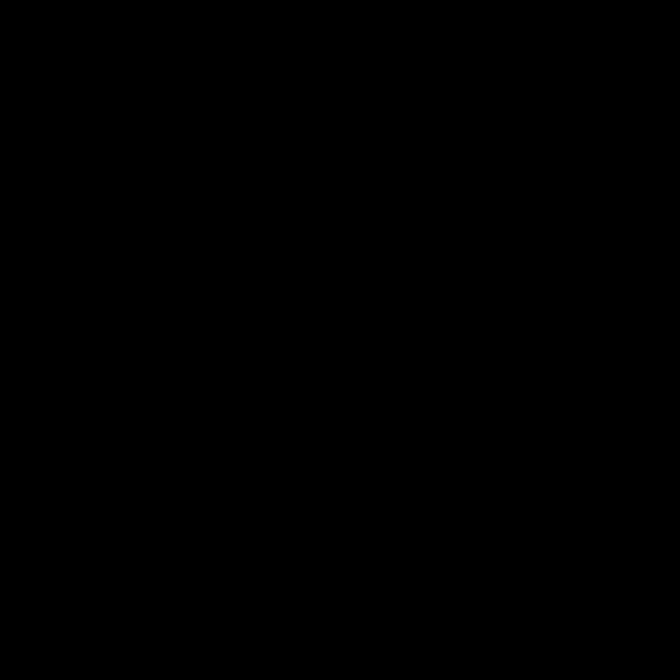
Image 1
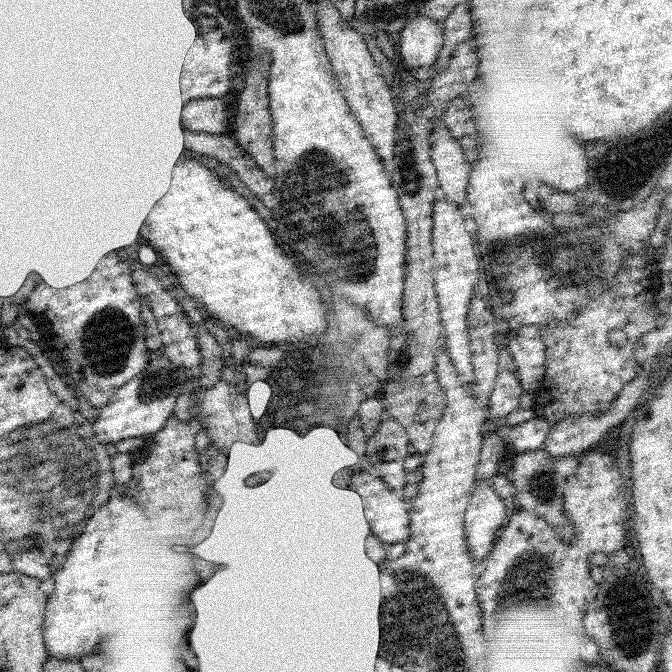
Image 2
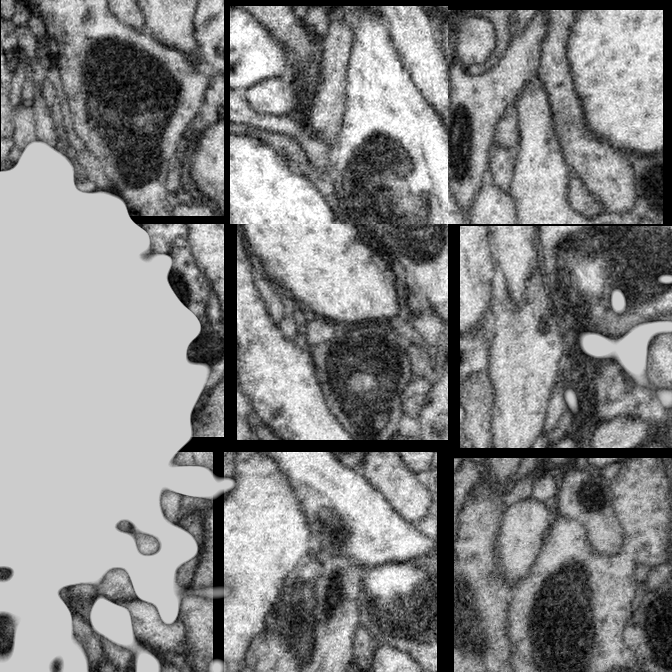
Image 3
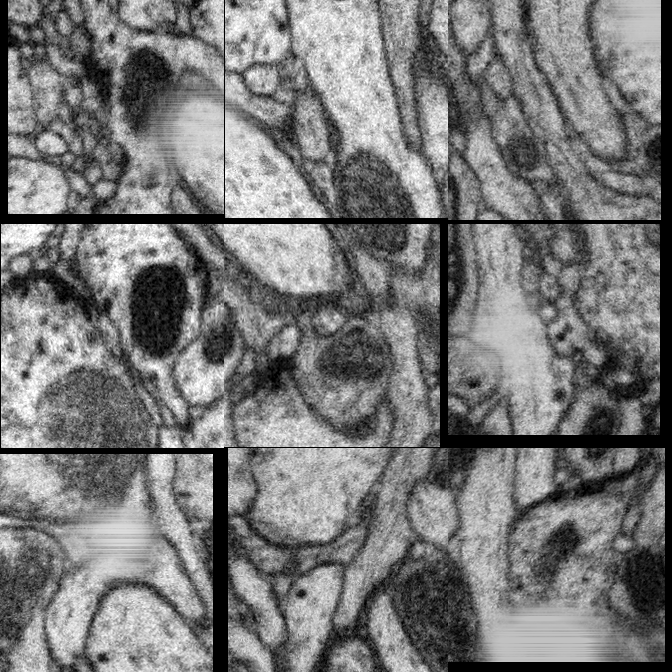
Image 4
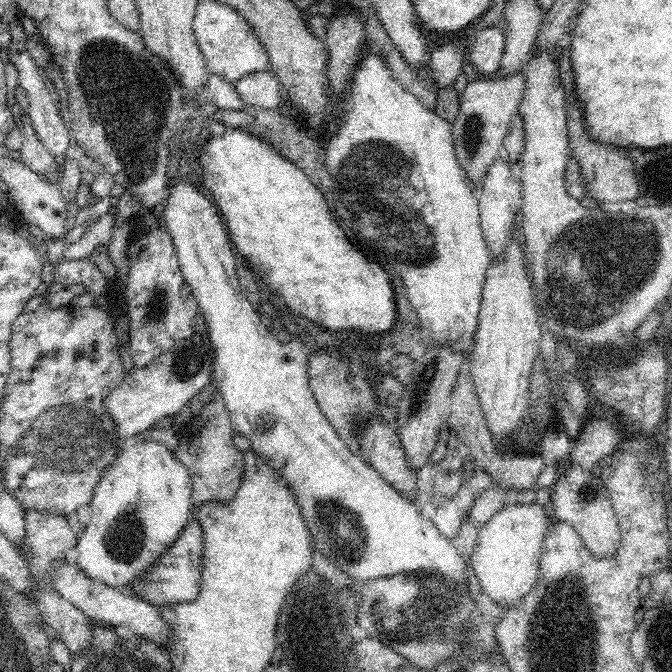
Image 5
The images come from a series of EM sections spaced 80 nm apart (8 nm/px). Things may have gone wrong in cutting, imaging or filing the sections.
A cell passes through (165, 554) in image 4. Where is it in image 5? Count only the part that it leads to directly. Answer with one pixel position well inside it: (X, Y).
(144, 497)

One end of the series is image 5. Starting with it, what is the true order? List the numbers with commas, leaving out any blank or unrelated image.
5, 3, 2, 4

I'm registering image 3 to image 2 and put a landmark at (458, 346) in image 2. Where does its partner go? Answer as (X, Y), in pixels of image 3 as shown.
(519, 335)

